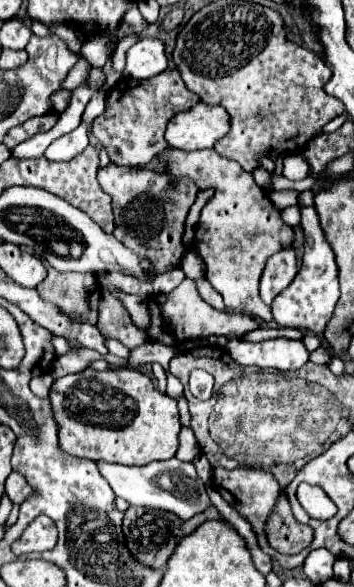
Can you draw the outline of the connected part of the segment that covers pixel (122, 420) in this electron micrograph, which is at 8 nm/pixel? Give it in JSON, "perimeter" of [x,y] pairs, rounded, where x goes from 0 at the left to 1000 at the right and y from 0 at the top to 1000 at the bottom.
{"perimeter":[[[240,627],[218,637],[189,637],[150,651],[138,664],[138,681],[150,692],[150,712],[167,733],[167,760],[178,770],[246,780],[246,784],[291,784],[319,790],[421,790],[432,784],[477,784],[494,777],[506,760],[506,695],[489,678],[449,668],[415,637],[398,637],[370,627],[319,627],[268,634]]]}

